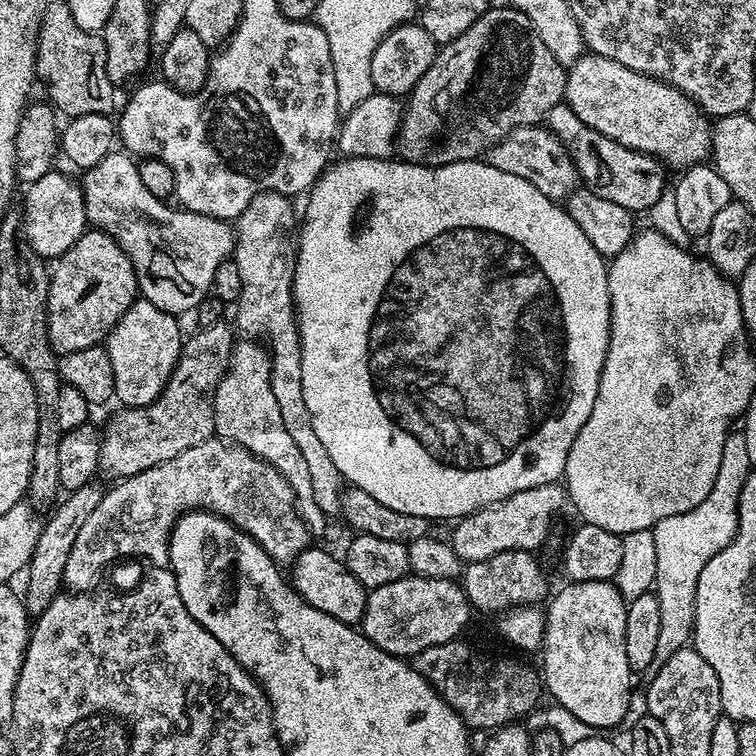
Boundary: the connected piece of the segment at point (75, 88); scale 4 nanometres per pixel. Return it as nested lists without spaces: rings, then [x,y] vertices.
[[[62,2],[49,3],[36,38],[36,75],[48,87],[47,99],[65,117],[111,113],[114,86],[106,74],[106,46],[103,35],[82,30]]]

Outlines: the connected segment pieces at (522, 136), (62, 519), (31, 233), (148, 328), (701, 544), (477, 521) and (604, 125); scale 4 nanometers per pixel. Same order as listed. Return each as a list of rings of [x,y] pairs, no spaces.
[[[544,126],[514,130],[494,147],[488,149],[486,162],[494,166],[494,170],[514,174],[517,178],[526,178],[530,186],[538,186],[538,190],[542,190],[546,198],[557,202],[567,201],[568,197],[578,188],[578,177],[572,155],[568,153],[564,143]]]
[[[93,482],[67,493],[55,505],[57,508],[53,510],[52,517],[49,520],[47,517],[43,521],[38,534],[38,542],[34,546],[34,554],[30,558],[26,569],[28,585],[25,586],[24,592],[22,588],[24,609],[28,611],[29,617],[41,616],[46,610],[46,606],[50,606],[50,602],[61,591],[66,561],[70,558],[74,538],[78,538],[78,530],[82,530],[82,522],[87,516],[94,514],[94,506],[98,506],[98,502],[102,502],[104,497],[105,489],[103,487],[99,488],[98,485],[99,483]]]
[[[53,170],[27,185],[25,192],[26,200],[24,208],[22,207],[22,230],[25,240],[45,260],[59,259],[88,228],[81,185],[59,170]]]
[[[143,298],[136,299],[112,327],[106,347],[110,366],[114,370],[115,399],[125,408],[145,408],[162,394],[170,374],[180,357],[182,335],[176,325],[177,317],[152,305]]]
[[[731,431],[724,437],[722,457],[710,494],[686,514],[662,518],[662,521],[651,529],[654,534],[654,546],[657,548],[654,591],[661,607],[661,629],[658,632],[651,671],[661,669],[678,650],[689,643],[696,620],[697,578],[706,562],[724,550],[733,540],[737,532],[738,498],[753,468],[750,454],[747,453],[744,432]]]
[[[559,483],[543,484],[534,486],[530,490],[518,490],[518,494],[510,494],[510,498],[500,500],[497,504],[491,504],[485,508],[480,508],[477,512],[471,512],[469,516],[462,516],[455,521],[456,528],[450,535],[450,543],[454,554],[458,554],[461,562],[473,564],[482,562],[482,558],[494,558],[494,554],[502,554],[502,550],[522,550],[523,552],[535,553],[536,548],[544,544],[544,539],[552,532],[552,523],[556,520],[556,515],[566,508],[566,492]]]
[[[585,54],[575,60],[566,72],[563,103],[568,104],[586,126],[606,134],[606,138],[614,138],[614,142],[630,150],[653,156],[669,169],[685,170],[705,163],[711,157],[712,124],[700,105],[695,104],[682,90],[663,84],[661,80],[655,80],[653,76],[638,70],[630,70],[622,66],[622,62],[595,54]]]

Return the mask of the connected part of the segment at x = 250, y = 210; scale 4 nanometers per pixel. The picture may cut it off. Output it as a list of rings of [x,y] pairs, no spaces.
[[[259,192],[234,221],[234,259],[242,278],[240,298],[234,308],[234,328],[241,337],[266,345],[268,355],[272,358],[270,386],[274,390],[274,399],[278,402],[278,411],[282,413],[286,431],[290,438],[294,438],[294,446],[298,446],[308,467],[314,502],[318,502],[325,517],[336,518],[340,516],[340,497],[346,481],[340,475],[338,466],[330,462],[330,454],[326,454],[326,446],[322,446],[318,434],[314,434],[314,422],[310,422],[310,410],[306,410],[302,394],[302,346],[300,328],[296,324],[296,305],[292,298],[298,247],[298,212],[292,209],[292,204],[293,201],[281,192]]]

